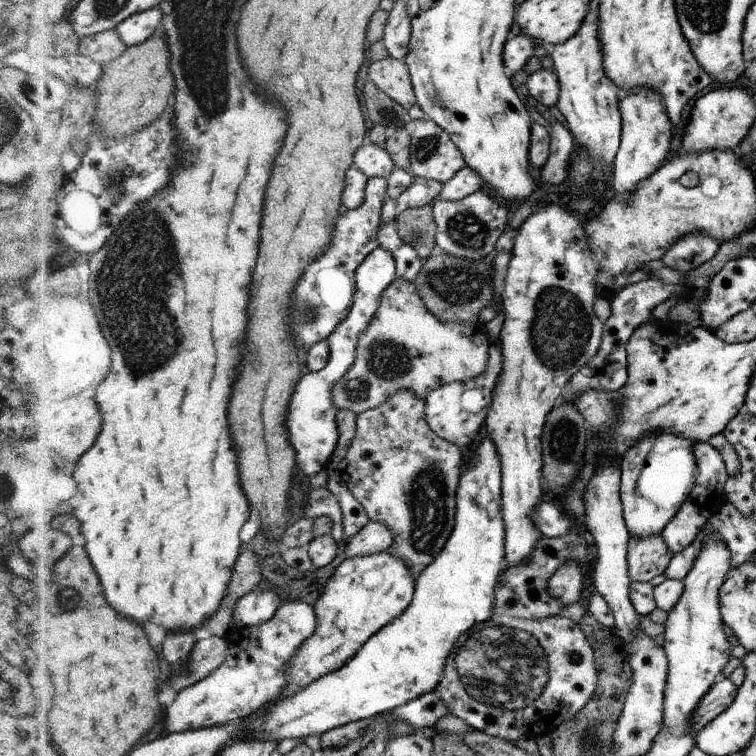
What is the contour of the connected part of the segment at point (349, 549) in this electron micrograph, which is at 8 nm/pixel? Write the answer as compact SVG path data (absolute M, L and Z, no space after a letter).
M369 520L362 530L349 539L344 553L348 558L378 554L378 552L388 551L392 542L392 532L390 528L386 528L386 524Z

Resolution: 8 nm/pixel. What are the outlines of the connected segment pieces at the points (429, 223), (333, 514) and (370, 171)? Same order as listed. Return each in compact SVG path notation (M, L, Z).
M433 205L403 210L397 223L398 235L406 244L417 250L422 262L428 260L436 249L437 222L433 217Z
M328 486L314 488L310 494L308 510L306 516L318 518L319 516L328 516L332 519L332 530L330 535L336 542L343 539L343 520L340 502L338 498L328 490Z
M366 138L366 146L358 150L358 158L354 158L354 164L364 172L366 178L389 178L395 164L392 155L383 146Z

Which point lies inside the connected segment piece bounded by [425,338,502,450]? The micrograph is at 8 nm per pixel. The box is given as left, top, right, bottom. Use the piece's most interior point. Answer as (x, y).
(456, 411)

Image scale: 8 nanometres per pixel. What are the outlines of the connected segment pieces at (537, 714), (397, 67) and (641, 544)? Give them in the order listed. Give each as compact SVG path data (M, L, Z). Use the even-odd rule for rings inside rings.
M493 614L490 620L486 620L484 624L477 624L458 638L456 644L452 646L452 652L446 660L442 674L438 677L440 681L434 692L438 694L438 698L442 699L442 702L446 703L452 716L464 720L468 726L475 728L475 730L513 742L521 736L534 739L542 734L551 734L558 726L569 721L570 718L576 717L589 704L593 694L597 692L597 686L600 682L597 669L593 644L590 643L580 623L576 624L576 622L570 620L570 618L564 618L564 616L548 616L534 620ZM494 626L518 628L518 630L532 634L540 642L540 646L546 654L550 680L544 686L542 696L538 696L534 702L530 702L524 710L502 710L502 708L492 708L492 706L478 702L466 692L466 688L464 688L460 676L458 676L456 666L454 666L455 656L467 639L483 628Z
M388 56L380 62L372 62L368 70L368 78L404 108L410 109L417 103L410 71L403 60Z
M654 534L650 538L630 537L628 548L629 577L632 581L649 583L673 562L674 552L665 536Z

